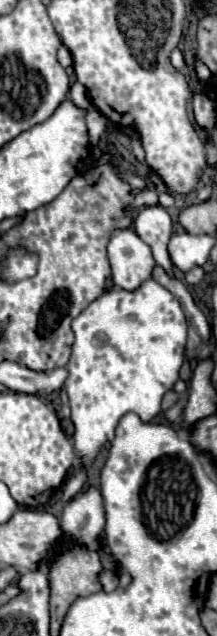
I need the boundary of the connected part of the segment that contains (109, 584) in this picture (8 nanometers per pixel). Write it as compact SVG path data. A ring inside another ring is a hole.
M102 570L102 574L98 574L98 582L102 582L102 590L104 592L112 592L118 588L118 574L112 570Z

